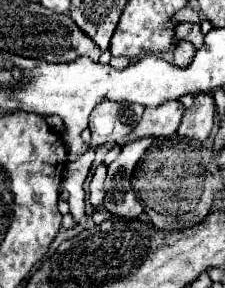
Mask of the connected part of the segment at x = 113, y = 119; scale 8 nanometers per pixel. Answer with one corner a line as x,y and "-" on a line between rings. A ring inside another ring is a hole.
100,103
89,117
88,128
92,131
92,147
112,143
120,145
130,137
132,129
142,119
144,107
136,103

